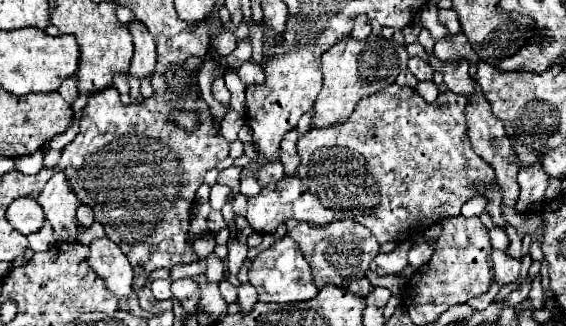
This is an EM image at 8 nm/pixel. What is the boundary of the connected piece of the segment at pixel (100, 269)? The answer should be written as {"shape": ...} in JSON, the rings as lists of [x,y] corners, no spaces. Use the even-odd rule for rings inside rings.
{"shape":[[[96,239],[90,245],[90,267],[106,281],[108,291],[118,299],[132,293],[132,267],[110,239]]]}

